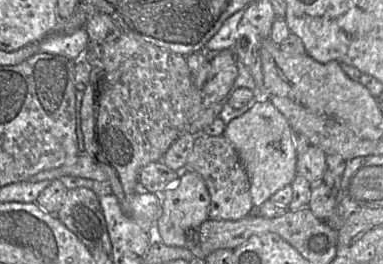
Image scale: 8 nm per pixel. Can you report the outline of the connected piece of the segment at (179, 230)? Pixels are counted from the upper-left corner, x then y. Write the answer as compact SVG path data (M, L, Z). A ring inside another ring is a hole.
M181 171L178 180L162 193L163 212L157 221L161 241L168 246L186 247L186 230L200 227L209 219L210 194L203 177L192 171Z

